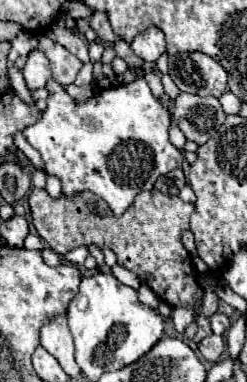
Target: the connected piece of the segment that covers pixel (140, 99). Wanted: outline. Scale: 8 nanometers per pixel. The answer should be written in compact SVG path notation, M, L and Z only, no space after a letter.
M140 68L134 82L100 90L86 102L74 102L56 80L46 88L52 96L42 120L22 134L40 152L46 174L60 178L62 194L90 190L102 196L116 216L122 216L144 186L152 188L158 176L182 166L184 154L168 140L170 114L150 92Z

